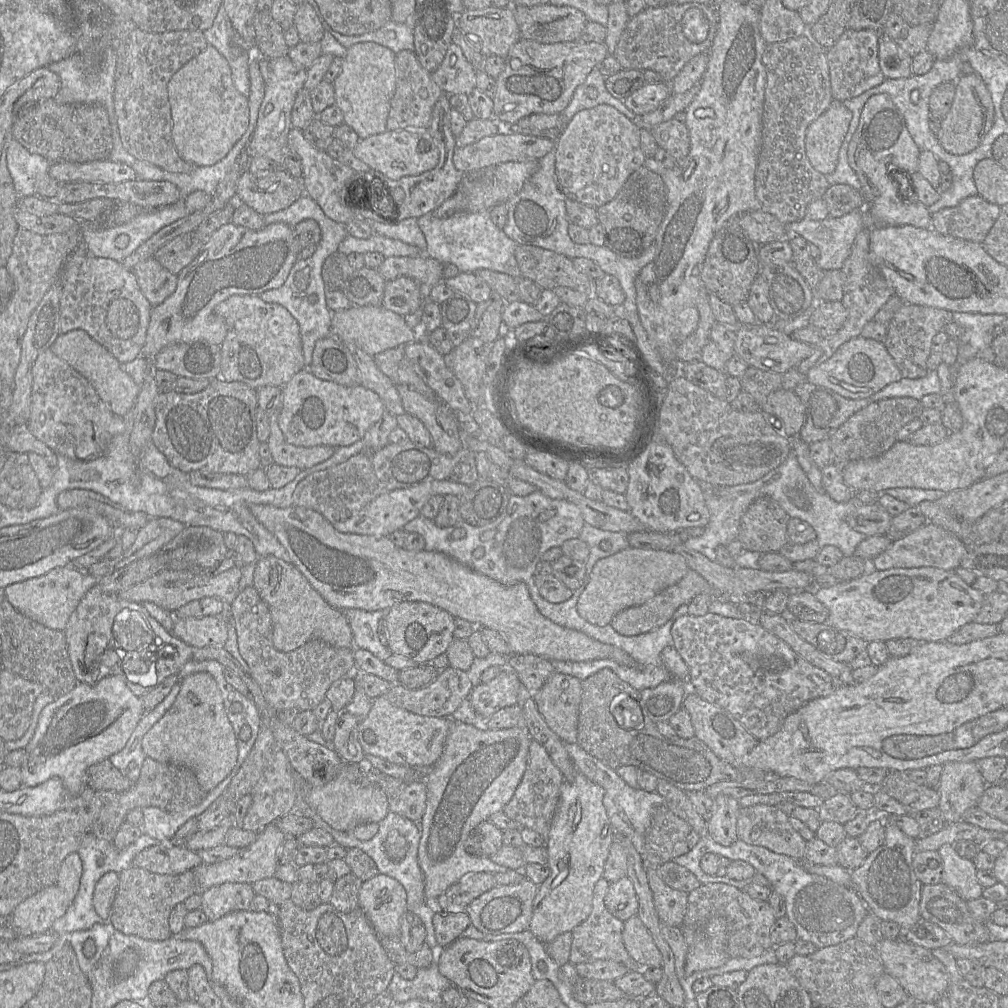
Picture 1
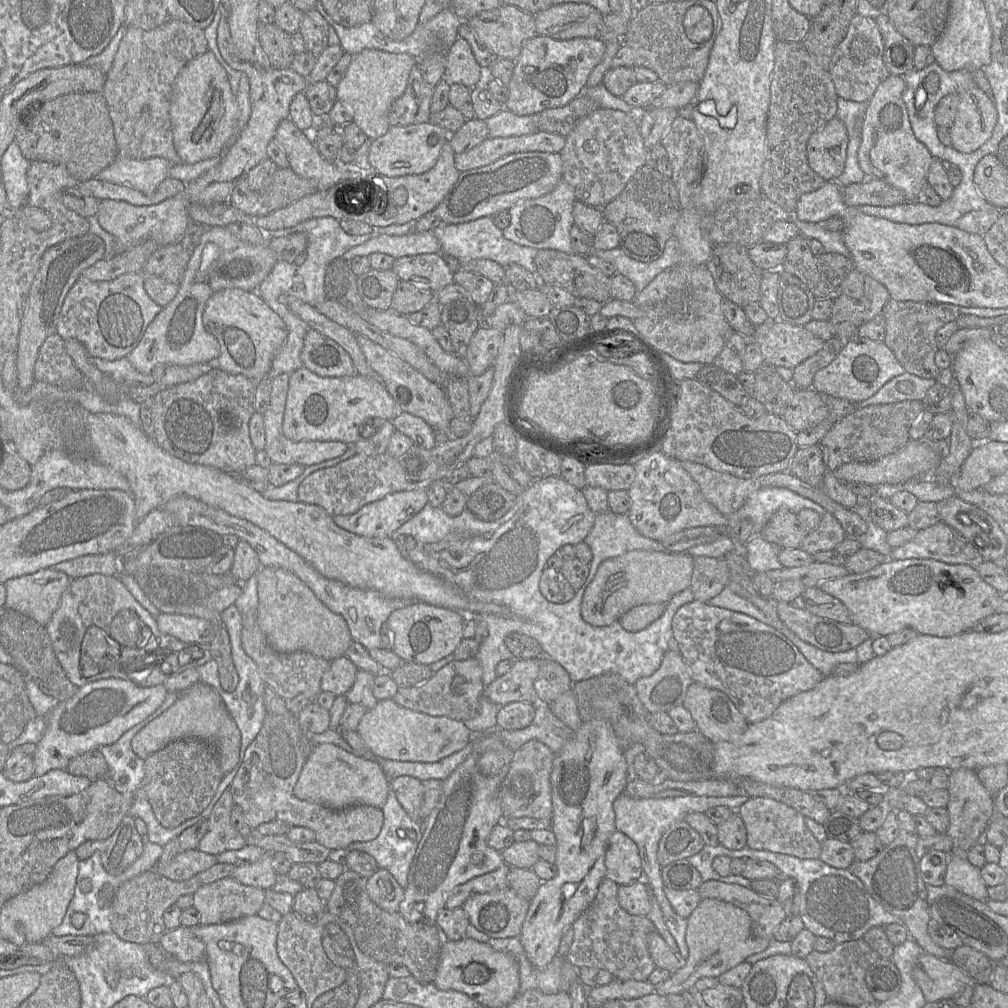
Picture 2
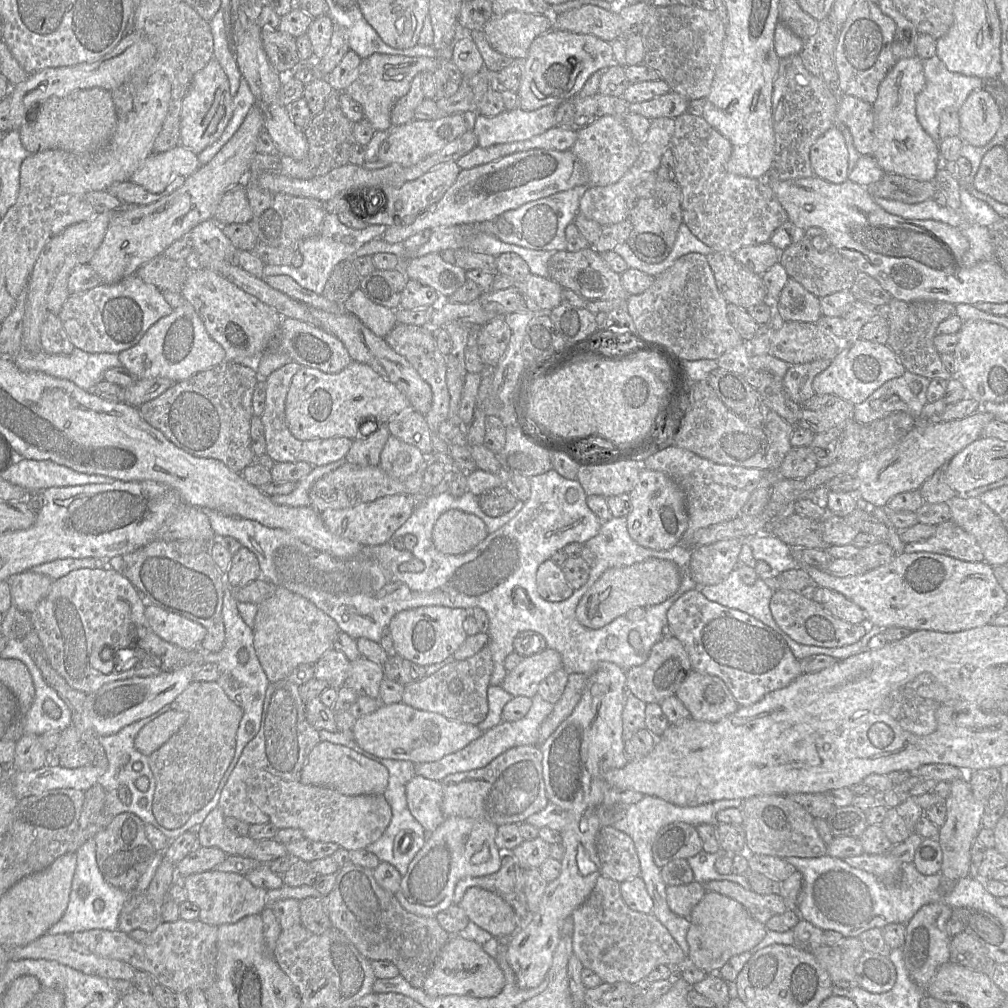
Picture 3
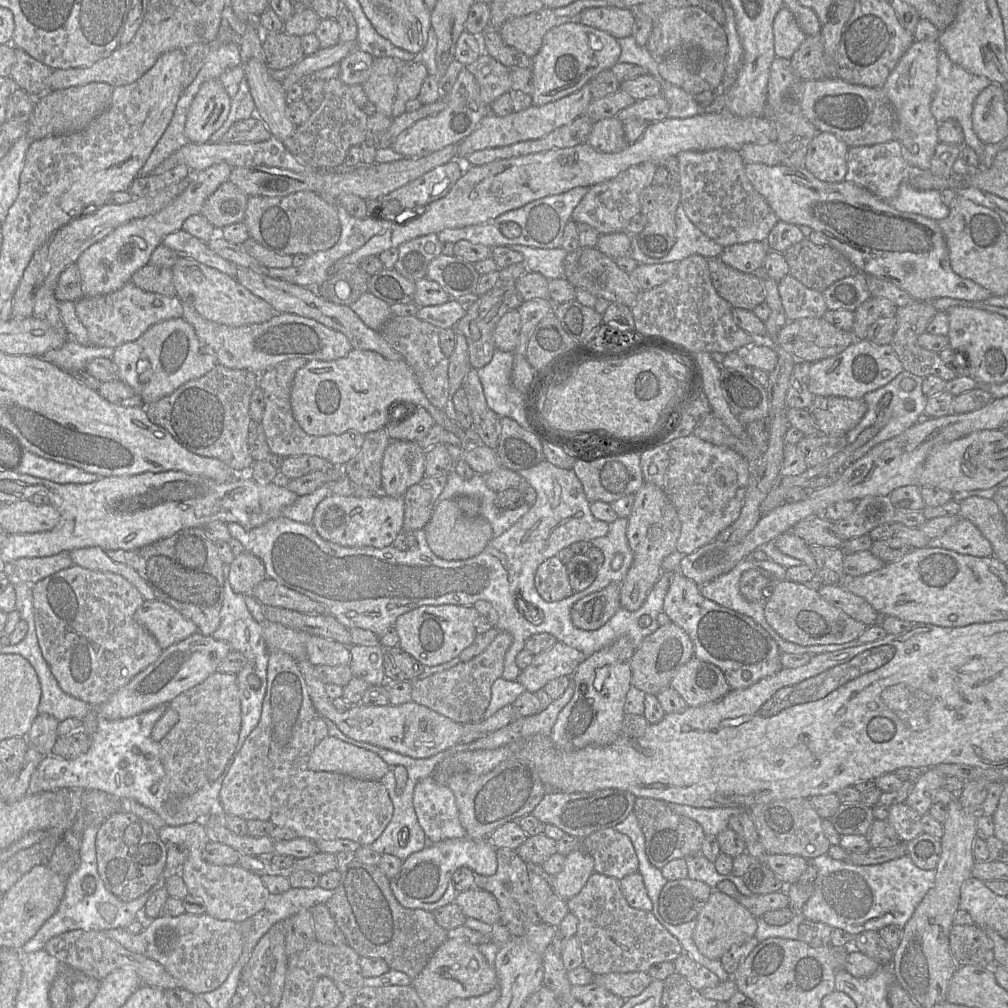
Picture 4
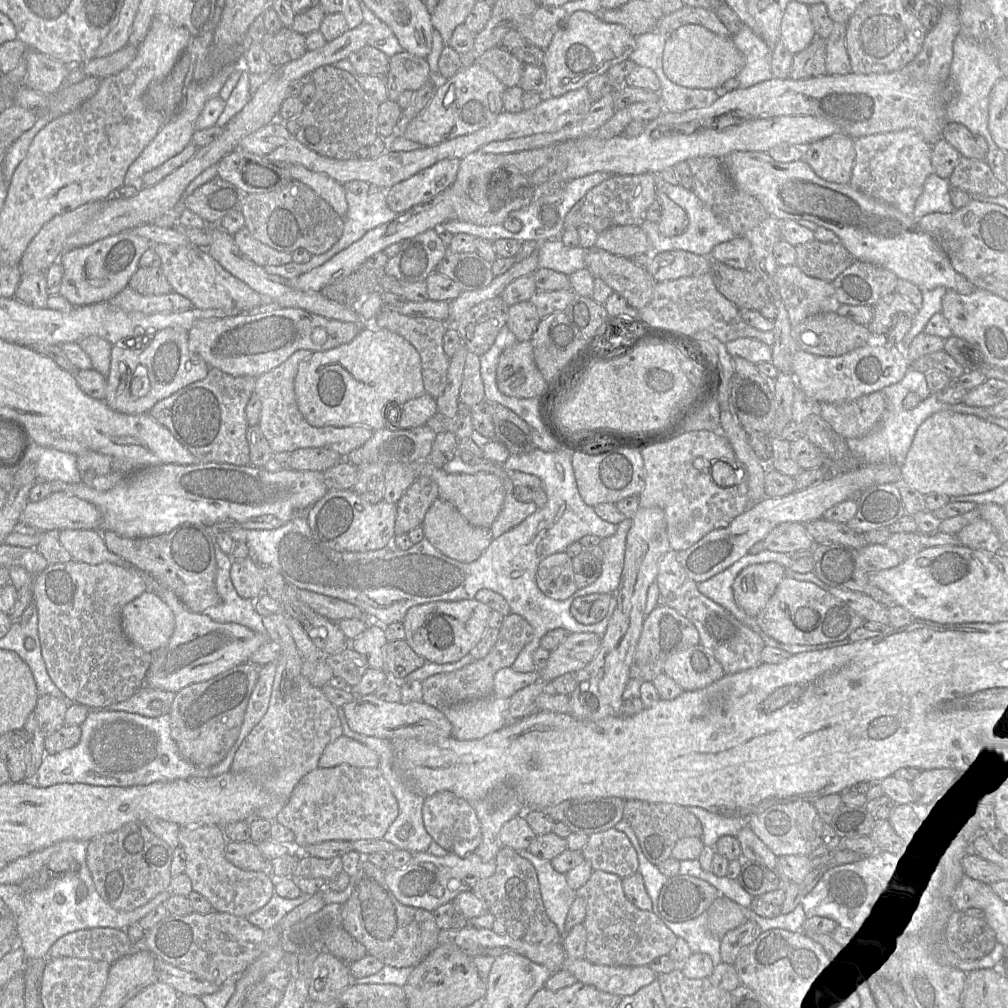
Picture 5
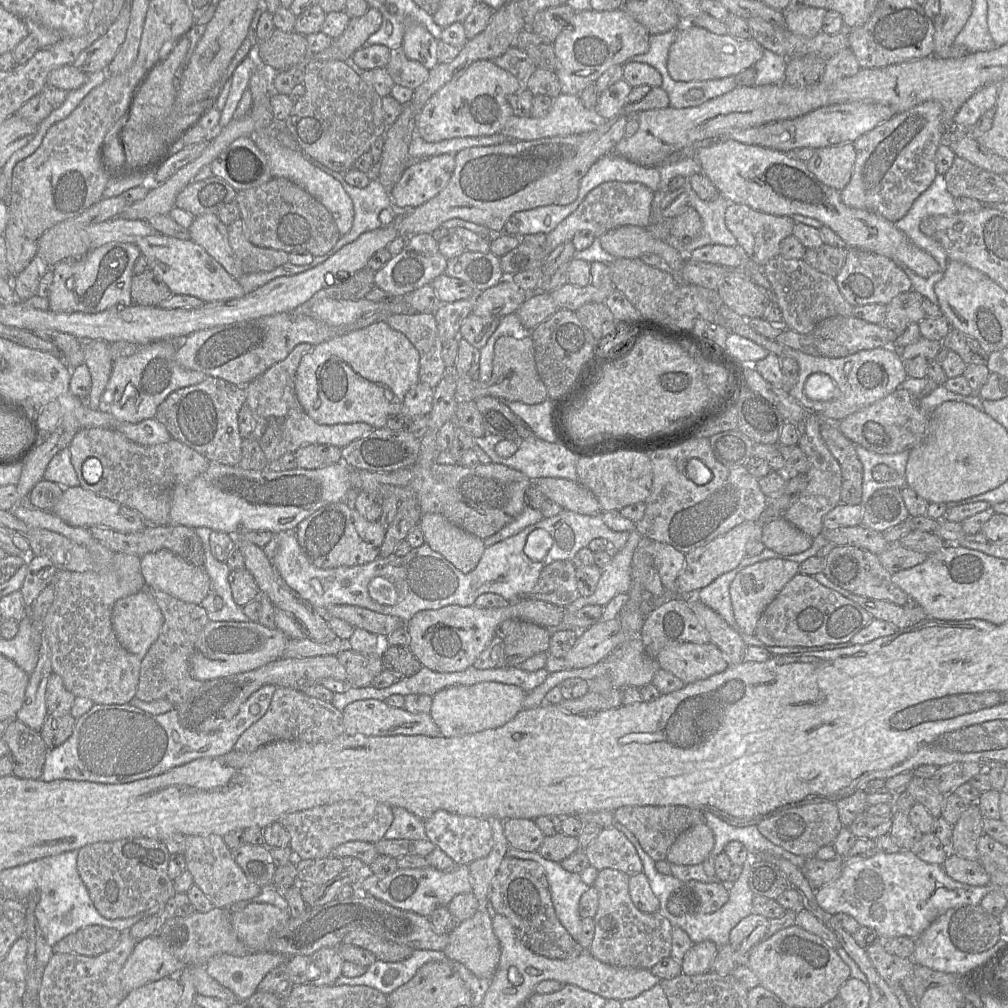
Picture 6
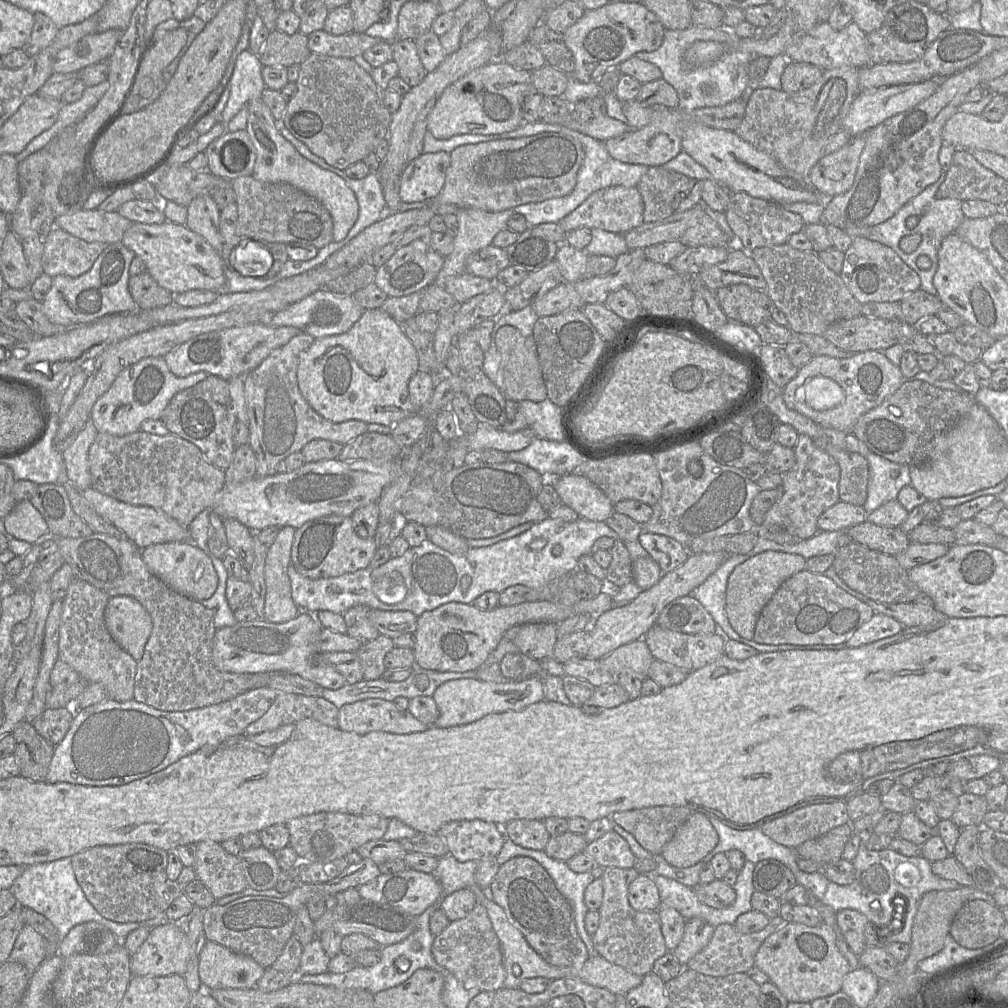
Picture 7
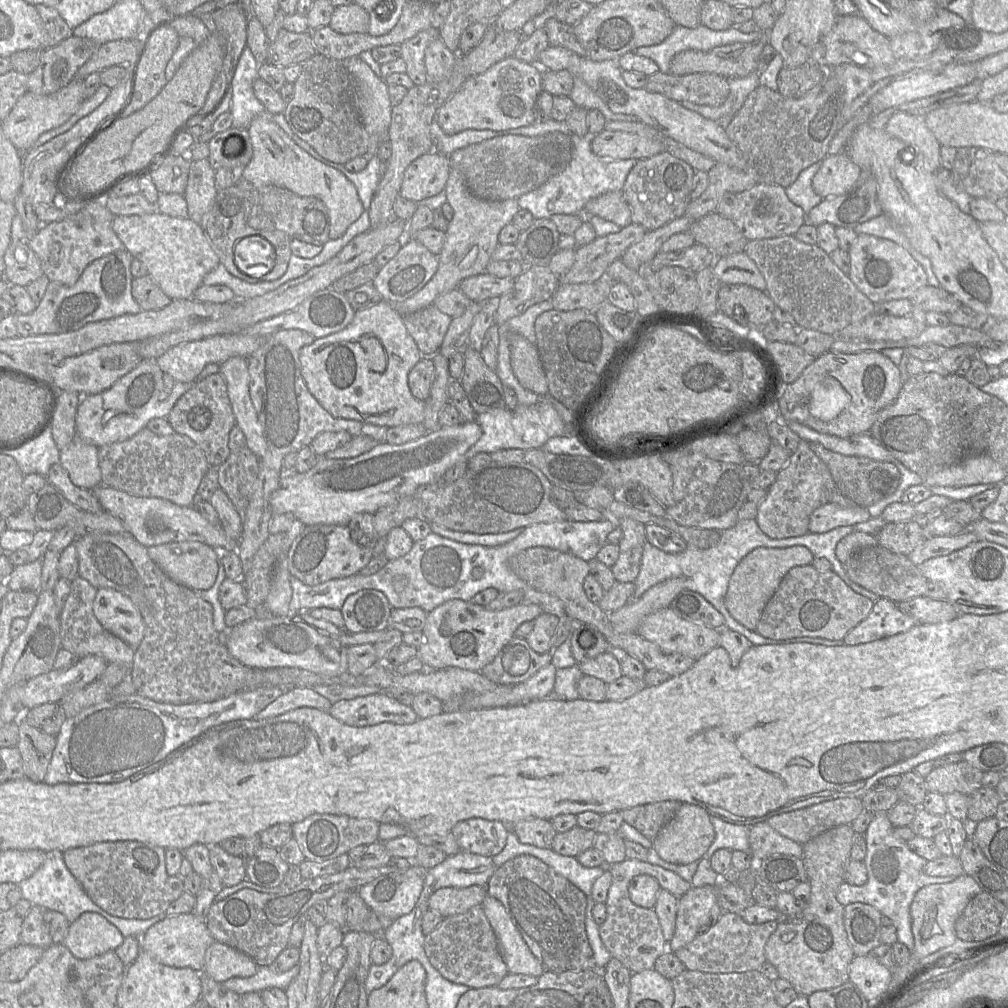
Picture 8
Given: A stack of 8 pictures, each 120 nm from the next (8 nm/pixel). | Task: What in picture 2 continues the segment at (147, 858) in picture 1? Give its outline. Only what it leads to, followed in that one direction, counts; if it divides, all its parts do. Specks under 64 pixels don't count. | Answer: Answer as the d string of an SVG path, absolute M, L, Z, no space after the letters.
M189 849L180 851L167 863L156 864L153 870L170 880L184 881L216 863L215 855Z

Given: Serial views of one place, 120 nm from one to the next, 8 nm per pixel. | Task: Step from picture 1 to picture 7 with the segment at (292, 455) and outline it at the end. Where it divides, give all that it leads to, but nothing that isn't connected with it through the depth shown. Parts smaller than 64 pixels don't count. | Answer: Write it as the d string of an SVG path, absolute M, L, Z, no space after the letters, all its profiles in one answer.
M300 333L287 344L273 350L260 365L244 376L244 391L249 418L249 446L257 459L257 477L277 473L277 465L290 454L301 451L311 440L324 439L345 445L367 432L368 424L361 420L333 423L314 411L298 388L299 355L315 338Z

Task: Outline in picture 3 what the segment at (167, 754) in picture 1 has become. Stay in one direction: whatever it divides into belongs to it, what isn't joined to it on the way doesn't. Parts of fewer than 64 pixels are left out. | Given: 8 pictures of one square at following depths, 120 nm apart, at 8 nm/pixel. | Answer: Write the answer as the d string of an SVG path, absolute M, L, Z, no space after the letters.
M169 709L143 726L137 733L134 745L142 754L149 756L166 743L186 722L188 714Z

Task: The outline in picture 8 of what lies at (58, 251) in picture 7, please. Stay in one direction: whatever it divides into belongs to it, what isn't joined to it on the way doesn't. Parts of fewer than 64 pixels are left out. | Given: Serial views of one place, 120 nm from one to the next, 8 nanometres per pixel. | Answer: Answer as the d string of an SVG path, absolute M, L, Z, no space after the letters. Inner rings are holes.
M93 201L87 203L79 213L67 216L62 221L43 225L43 228L28 240L30 248L41 261L43 275L52 282L73 286L85 268L94 260L117 250L126 249L111 227L113 217L104 201ZM54 243L59 243L61 246L59 260L50 262L50 247Z

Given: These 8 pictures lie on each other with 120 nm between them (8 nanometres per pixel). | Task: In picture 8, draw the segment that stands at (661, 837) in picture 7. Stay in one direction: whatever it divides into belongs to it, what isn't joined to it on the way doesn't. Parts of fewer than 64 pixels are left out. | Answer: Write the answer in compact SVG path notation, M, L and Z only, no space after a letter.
M665 800L628 808L622 810L621 814L625 822L653 841L681 804L676 800Z

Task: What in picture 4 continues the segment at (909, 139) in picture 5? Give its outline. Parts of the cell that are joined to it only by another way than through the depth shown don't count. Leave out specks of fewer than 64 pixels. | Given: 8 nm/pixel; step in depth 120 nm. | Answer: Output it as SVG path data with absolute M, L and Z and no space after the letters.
M894 139L870 146L850 147L847 154L845 180L867 189L885 201L889 201L897 195L901 183L908 181L914 171L916 170L902 156L900 142Z

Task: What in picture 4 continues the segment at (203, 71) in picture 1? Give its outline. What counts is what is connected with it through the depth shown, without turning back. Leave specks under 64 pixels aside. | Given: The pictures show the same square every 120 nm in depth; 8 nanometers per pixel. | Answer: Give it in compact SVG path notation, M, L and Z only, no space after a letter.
M219 79L203 83L194 97L185 123L185 134L190 143L206 143L226 121L231 98Z

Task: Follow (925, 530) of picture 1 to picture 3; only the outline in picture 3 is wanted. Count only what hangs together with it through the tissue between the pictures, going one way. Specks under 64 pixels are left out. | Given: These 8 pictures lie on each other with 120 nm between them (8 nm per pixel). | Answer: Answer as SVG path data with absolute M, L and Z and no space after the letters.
M951 520L937 525L934 535L926 541L905 544L904 552L932 552L968 562L984 561L975 537Z

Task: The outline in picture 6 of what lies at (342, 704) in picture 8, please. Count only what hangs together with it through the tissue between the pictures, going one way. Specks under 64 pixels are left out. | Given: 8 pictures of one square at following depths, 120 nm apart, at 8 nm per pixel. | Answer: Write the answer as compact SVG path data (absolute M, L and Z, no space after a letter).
M377 699L354 701L349 703L341 713L345 733L348 735L426 735L432 737L440 735L439 728L433 721L430 713L413 714L404 708L395 708L389 706L386 702Z

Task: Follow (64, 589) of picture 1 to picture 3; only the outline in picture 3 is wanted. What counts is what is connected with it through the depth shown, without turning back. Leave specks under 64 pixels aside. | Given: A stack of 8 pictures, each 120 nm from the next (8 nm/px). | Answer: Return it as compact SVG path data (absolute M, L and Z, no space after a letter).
M28 570L12 575L6 581L10 586L12 606L21 612L31 614L48 594L54 580Z

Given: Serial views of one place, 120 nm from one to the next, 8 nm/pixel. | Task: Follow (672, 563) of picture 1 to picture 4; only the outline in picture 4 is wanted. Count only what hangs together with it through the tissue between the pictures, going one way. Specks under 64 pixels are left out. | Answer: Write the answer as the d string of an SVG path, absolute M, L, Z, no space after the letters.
M611 583L578 600L571 609L573 624L583 630L597 630L602 627L621 607L620 585Z

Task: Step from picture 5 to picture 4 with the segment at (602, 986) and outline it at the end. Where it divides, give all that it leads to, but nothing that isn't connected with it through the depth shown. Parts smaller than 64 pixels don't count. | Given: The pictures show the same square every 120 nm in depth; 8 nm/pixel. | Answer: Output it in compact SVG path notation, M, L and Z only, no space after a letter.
M628 972L594 975L592 982L623 999L629 999L638 996L652 980L647 972Z

